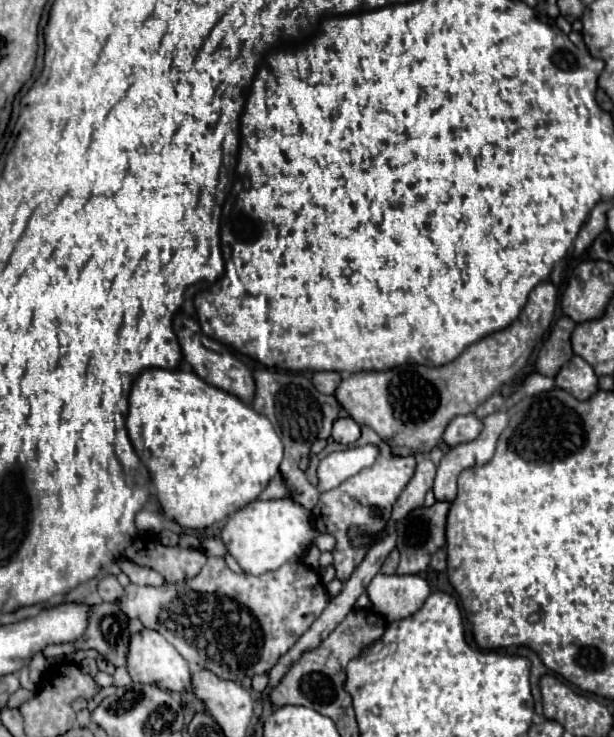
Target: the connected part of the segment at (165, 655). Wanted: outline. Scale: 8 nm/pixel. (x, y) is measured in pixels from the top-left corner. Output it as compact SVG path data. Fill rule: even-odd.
M143 628L141 632L131 636L129 650L127 650L127 670L133 682L143 682L143 684L155 684L163 690L173 690L173 692L183 692L191 686L191 672L187 660L155 630Z

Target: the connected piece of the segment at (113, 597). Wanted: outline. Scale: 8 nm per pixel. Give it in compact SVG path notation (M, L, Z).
M107 574L103 580L99 580L97 592L105 602L117 602L117 598L123 594L123 586L117 582L115 576Z

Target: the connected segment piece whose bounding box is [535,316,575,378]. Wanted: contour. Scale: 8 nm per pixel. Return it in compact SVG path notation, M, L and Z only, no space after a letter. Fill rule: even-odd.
M567 316L559 318L555 322L555 326L551 328L549 338L543 342L539 354L537 354L537 372L543 376L555 376L559 372L559 368L571 360L573 350L571 350L571 330L575 328L575 322Z

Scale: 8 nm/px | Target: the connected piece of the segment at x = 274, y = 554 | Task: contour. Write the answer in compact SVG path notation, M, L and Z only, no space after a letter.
M291 498L249 502L247 506L233 512L219 532L219 540L223 540L227 552L247 574L255 576L277 570L285 562L301 560L307 554L313 536L315 528L311 524L311 512L291 502Z

